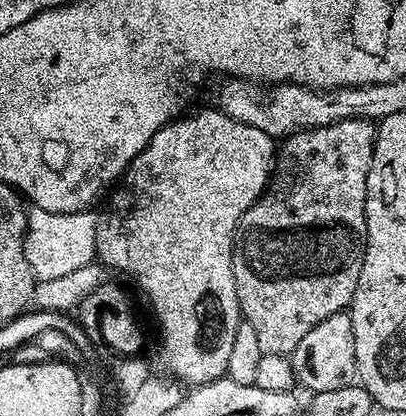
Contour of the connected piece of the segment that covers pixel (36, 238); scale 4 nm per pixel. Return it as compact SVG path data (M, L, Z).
M28 208L27 230L23 236L23 254L36 279L57 279L69 275L96 260L98 216L94 212L78 214L77 219L68 219L62 213L50 213L44 209Z

